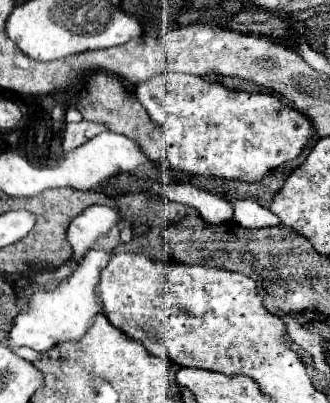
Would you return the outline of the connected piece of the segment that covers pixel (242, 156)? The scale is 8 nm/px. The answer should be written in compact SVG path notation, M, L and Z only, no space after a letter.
M164 72L152 76L150 80L136 86L136 96L140 104L146 108L148 116L162 130L162 142L166 146L166 156L170 166L174 170L182 170L188 174L258 182L268 170L294 160L308 144L314 132L310 120L302 112L296 112L294 108L286 106L280 98L272 94L234 92L218 82L210 82L194 74Z

